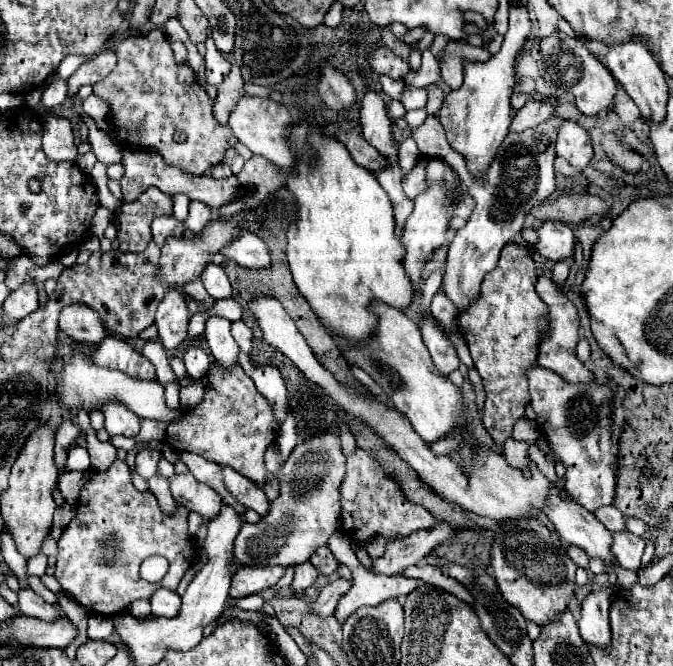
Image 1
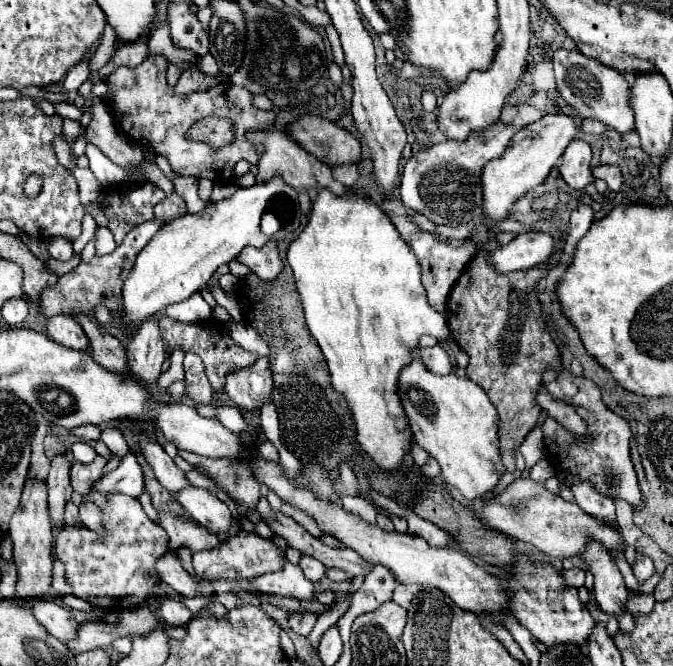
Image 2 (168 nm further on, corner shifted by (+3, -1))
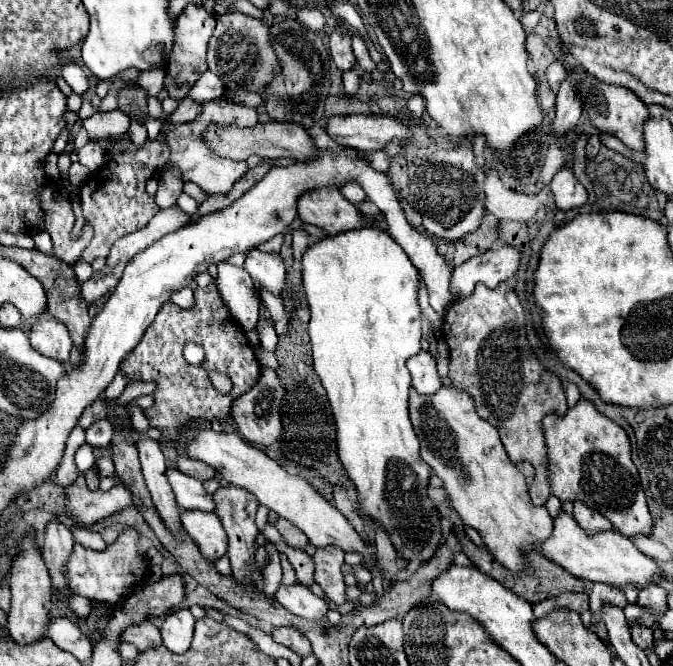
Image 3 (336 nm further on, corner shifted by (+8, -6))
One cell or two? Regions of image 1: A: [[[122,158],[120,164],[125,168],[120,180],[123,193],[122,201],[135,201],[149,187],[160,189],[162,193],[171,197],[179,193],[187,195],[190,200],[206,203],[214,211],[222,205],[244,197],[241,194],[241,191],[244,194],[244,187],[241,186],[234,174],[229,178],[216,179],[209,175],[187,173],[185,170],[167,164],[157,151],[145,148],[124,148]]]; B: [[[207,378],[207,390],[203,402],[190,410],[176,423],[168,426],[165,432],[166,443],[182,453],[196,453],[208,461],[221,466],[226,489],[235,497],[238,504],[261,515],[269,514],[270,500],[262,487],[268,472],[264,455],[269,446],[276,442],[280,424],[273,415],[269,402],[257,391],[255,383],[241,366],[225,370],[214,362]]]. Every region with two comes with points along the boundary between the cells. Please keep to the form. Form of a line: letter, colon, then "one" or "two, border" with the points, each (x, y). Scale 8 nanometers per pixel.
A: one
B: two, border (221, 466), (225, 465), (232, 468), (261, 487)

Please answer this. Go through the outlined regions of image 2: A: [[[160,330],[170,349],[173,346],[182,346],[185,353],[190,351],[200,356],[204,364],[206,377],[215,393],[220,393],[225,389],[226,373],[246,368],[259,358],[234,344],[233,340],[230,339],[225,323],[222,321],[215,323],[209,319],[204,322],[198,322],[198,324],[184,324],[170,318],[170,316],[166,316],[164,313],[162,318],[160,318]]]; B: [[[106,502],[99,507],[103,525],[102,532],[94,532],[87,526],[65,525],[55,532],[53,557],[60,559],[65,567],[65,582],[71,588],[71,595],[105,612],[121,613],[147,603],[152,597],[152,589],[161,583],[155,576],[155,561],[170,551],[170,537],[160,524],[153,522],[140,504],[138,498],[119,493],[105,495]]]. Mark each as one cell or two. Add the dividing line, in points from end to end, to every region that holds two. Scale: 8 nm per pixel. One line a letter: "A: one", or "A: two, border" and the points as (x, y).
A: one
B: one

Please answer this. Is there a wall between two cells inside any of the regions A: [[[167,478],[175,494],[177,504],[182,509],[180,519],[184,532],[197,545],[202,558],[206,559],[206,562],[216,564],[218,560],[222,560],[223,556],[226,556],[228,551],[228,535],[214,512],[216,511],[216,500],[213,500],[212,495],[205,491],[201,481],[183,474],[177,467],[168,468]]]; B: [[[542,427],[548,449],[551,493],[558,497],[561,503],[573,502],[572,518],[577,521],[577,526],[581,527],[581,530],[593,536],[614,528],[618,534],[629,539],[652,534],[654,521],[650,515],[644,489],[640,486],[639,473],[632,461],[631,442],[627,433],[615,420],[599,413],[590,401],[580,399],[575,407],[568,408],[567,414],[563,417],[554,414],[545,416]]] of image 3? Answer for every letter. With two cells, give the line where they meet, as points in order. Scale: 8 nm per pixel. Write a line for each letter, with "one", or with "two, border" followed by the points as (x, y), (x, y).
A: two, border (182, 510), (196, 509), (213, 512)
B: two, border (573, 502), (580, 501), (590, 508), (598, 510), (612, 527)

